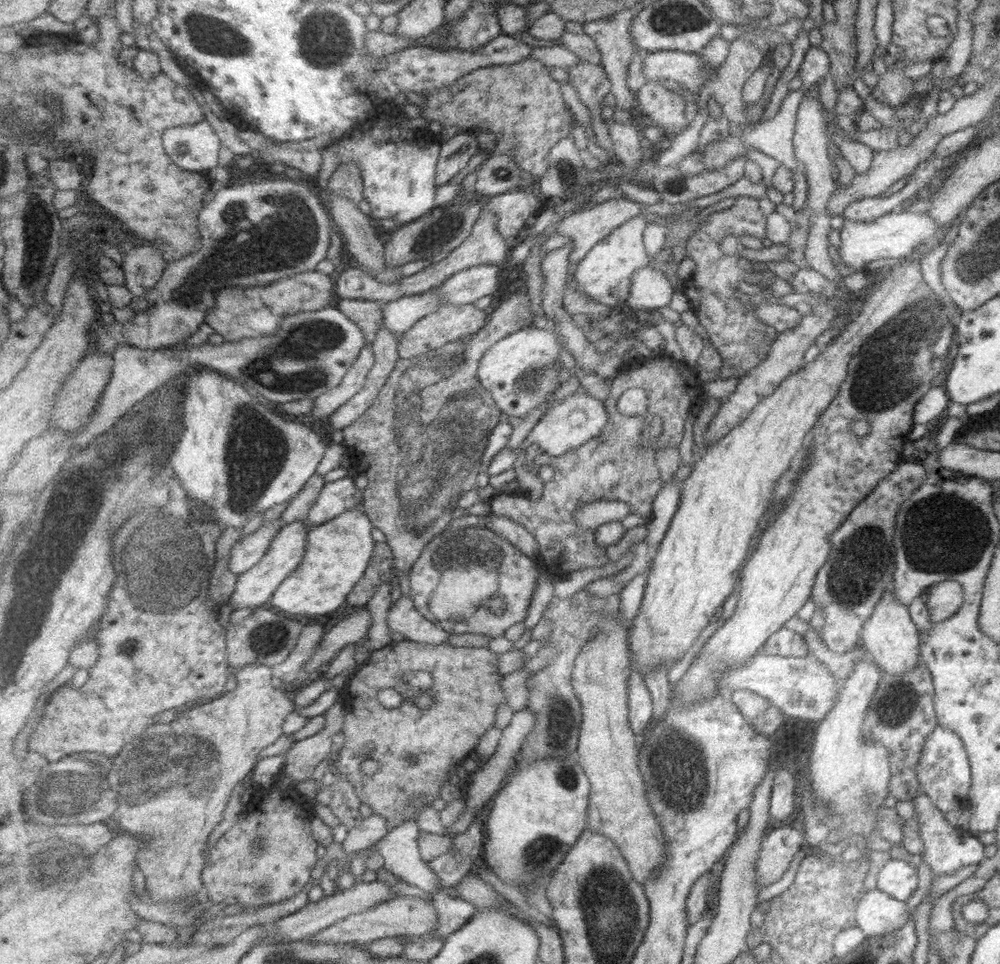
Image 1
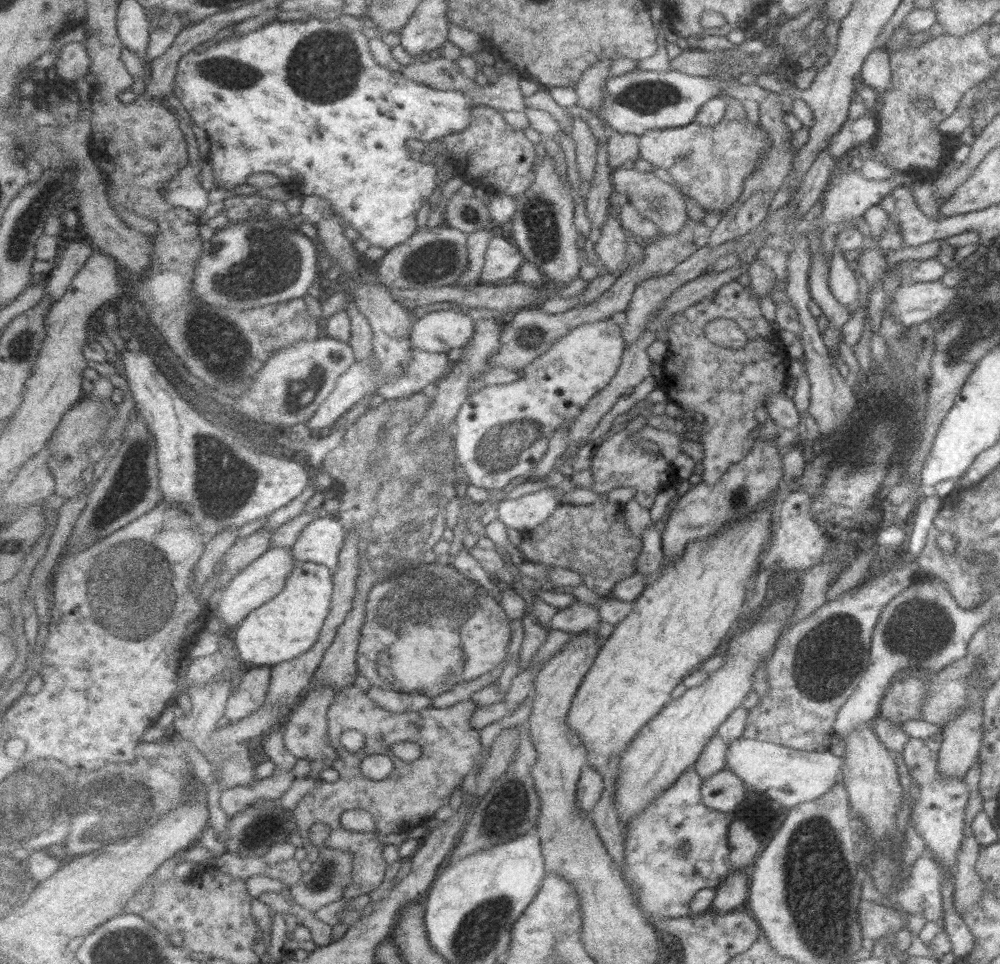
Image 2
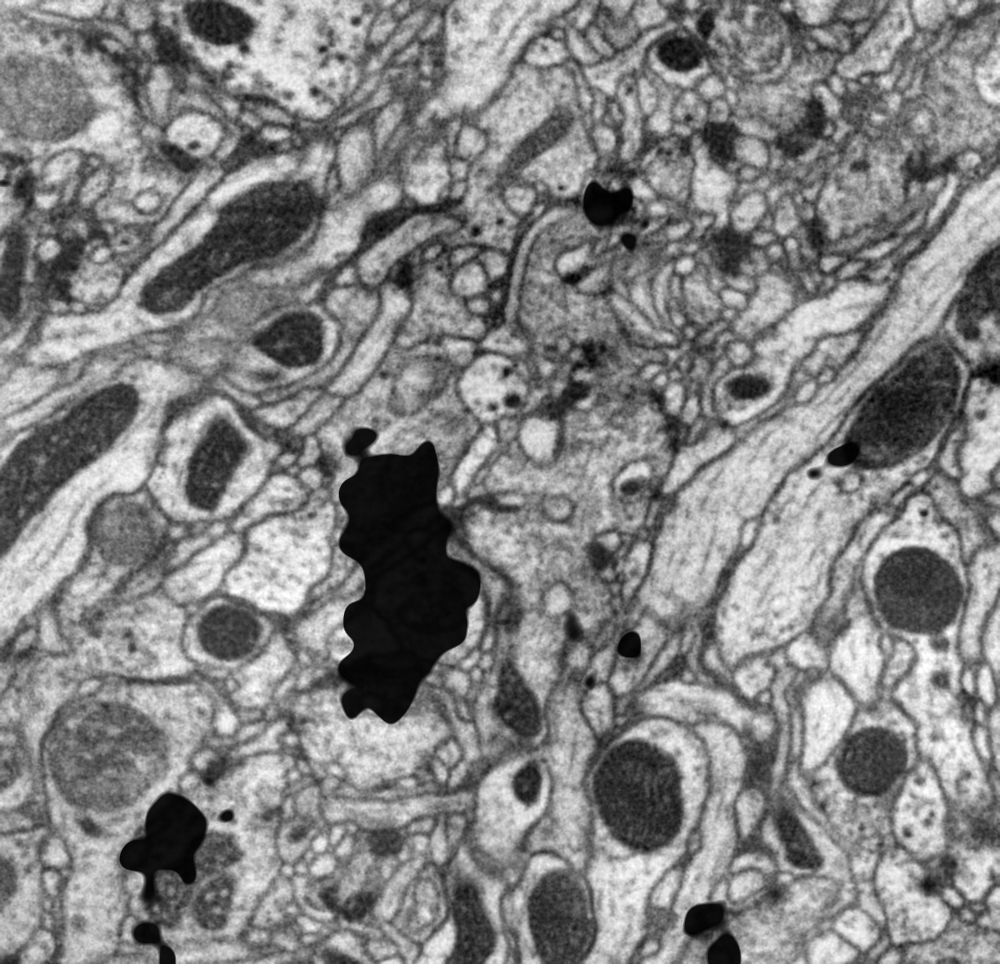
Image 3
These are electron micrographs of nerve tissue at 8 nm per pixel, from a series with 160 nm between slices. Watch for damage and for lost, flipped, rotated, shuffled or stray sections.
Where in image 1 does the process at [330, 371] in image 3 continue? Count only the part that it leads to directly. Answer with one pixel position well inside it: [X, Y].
[368, 315]

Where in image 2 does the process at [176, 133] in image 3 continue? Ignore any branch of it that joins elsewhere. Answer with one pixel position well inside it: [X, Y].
[186, 191]

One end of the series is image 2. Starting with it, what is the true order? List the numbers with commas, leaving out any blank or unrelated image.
2, 1, 3

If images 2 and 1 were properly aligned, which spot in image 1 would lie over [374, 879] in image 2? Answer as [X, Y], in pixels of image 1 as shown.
[425, 813]

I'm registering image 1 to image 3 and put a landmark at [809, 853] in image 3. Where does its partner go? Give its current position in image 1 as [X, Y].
[839, 805]

